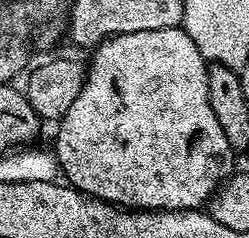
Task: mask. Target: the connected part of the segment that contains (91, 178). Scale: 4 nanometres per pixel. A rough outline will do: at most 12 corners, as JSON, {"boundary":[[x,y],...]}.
{"boundary":[[183,28],[101,41],[63,180],[200,209],[233,168]]}

